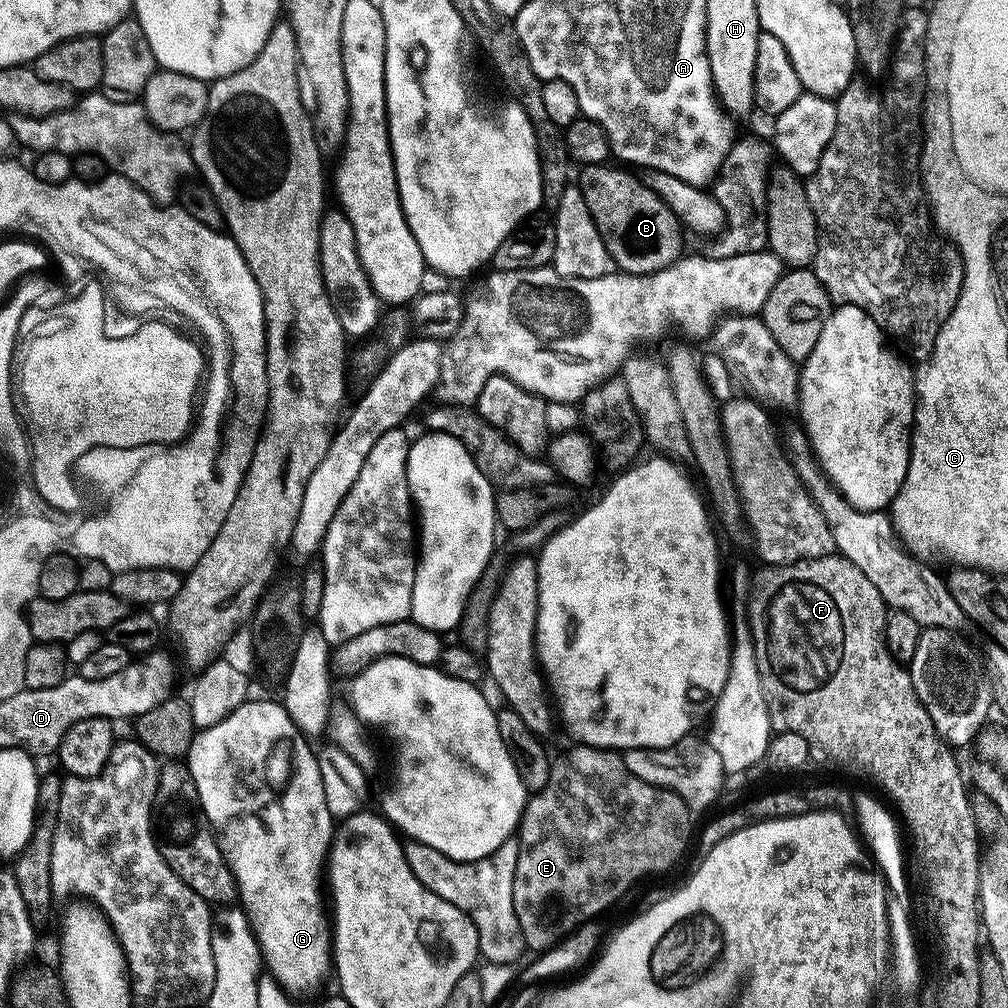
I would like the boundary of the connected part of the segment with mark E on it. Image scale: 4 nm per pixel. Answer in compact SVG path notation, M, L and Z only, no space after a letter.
M581 743L575 747L553 759L544 791L527 797L518 827L520 853L514 870L514 908L522 926L525 945L531 951L533 948L536 954L547 952L577 926L606 911L643 876L674 867L680 855L690 848L694 836L693 813L678 793L635 776L625 766L619 751L592 748Z

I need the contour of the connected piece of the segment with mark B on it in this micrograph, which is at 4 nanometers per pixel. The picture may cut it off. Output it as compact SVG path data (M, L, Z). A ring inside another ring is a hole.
M611 163L585 164L579 169L578 187L582 198L586 198L586 210L590 210L590 218L594 218L594 226L598 226L598 234L612 255L612 263L621 273L630 276L650 276L652 273L670 267L685 255L685 229L680 220L672 213L670 206L646 186L639 175L631 176L620 168L611 168Z

